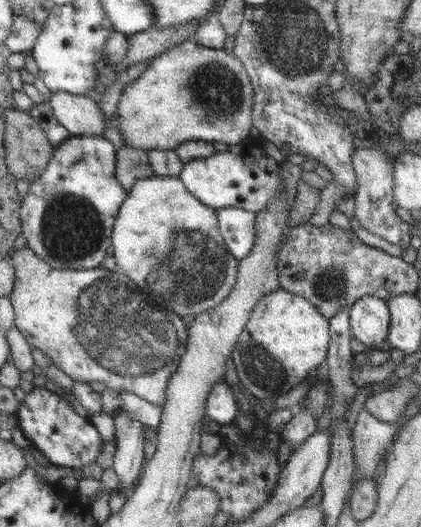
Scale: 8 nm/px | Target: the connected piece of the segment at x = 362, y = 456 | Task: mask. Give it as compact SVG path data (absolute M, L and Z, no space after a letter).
M361 408L355 419L351 434L353 442L353 465L361 472L361 479L374 475L382 455L391 445L392 436L398 422L384 423Z

